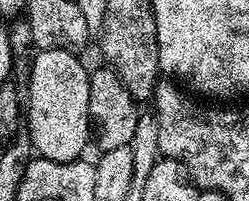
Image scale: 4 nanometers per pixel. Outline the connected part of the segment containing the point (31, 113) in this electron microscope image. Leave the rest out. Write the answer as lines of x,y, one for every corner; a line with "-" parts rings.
41,49
34,54
31,76
25,82
25,133
31,139
31,148
40,158
57,163
77,161
84,156
87,141
92,140
89,119
89,69
79,62
80,58
69,51

